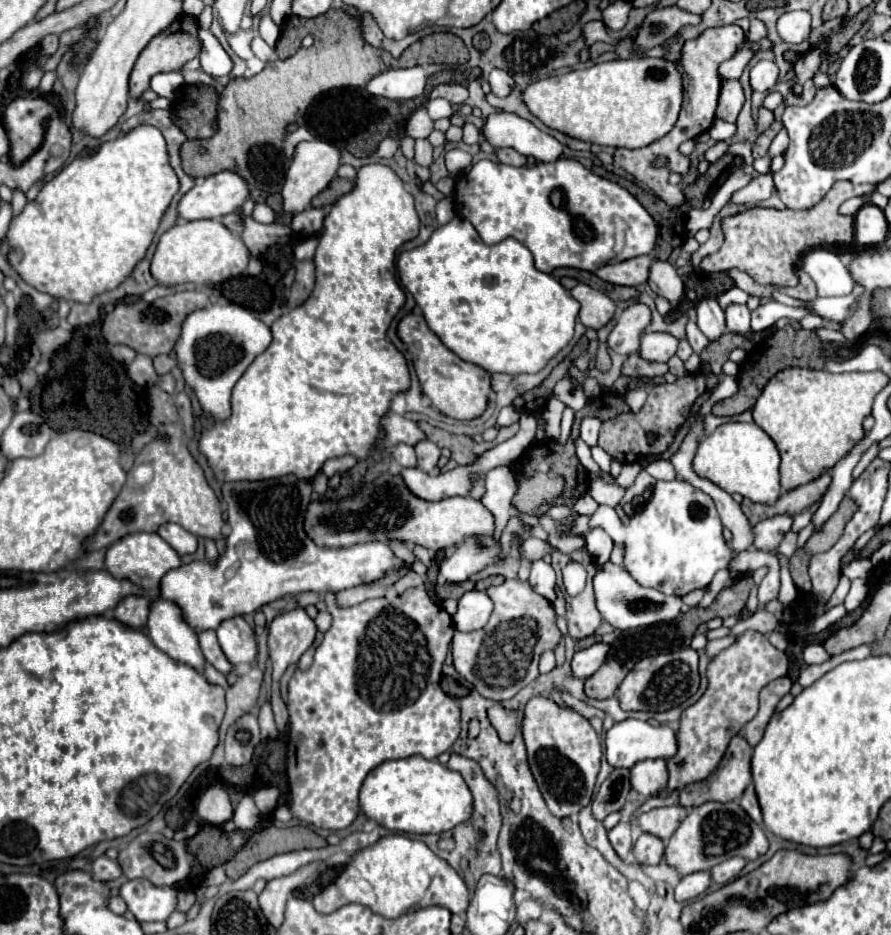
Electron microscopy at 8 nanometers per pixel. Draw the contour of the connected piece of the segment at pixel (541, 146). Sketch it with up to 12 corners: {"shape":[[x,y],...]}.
{"shape":[[493,113],[487,141],[537,161],[557,161],[563,145],[513,113]]}

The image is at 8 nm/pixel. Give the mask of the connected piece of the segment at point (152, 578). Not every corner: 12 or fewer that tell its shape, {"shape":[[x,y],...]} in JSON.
{"shape":[[157,533],[109,547],[105,569],[157,597],[179,553]]}

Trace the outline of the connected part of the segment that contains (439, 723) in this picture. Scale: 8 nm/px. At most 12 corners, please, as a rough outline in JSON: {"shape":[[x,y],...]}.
{"shape":[[423,587],[333,617],[289,681],[289,809],[337,831],[369,771],[459,737]]}

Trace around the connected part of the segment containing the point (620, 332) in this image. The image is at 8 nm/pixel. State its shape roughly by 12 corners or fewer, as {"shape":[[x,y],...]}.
{"shape":[[645,303],[629,305],[607,343],[615,353],[639,351],[651,323]]}

